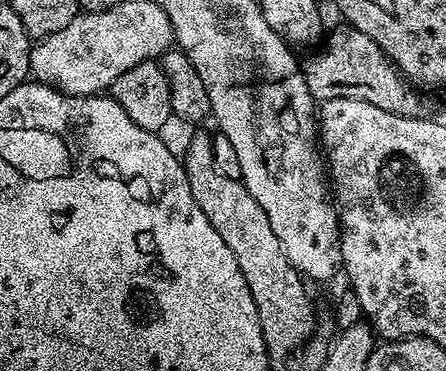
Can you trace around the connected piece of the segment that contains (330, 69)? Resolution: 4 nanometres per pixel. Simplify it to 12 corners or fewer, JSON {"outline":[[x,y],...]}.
{"outline":[[361,29],[302,60],[312,99],[418,116],[422,94]]}

